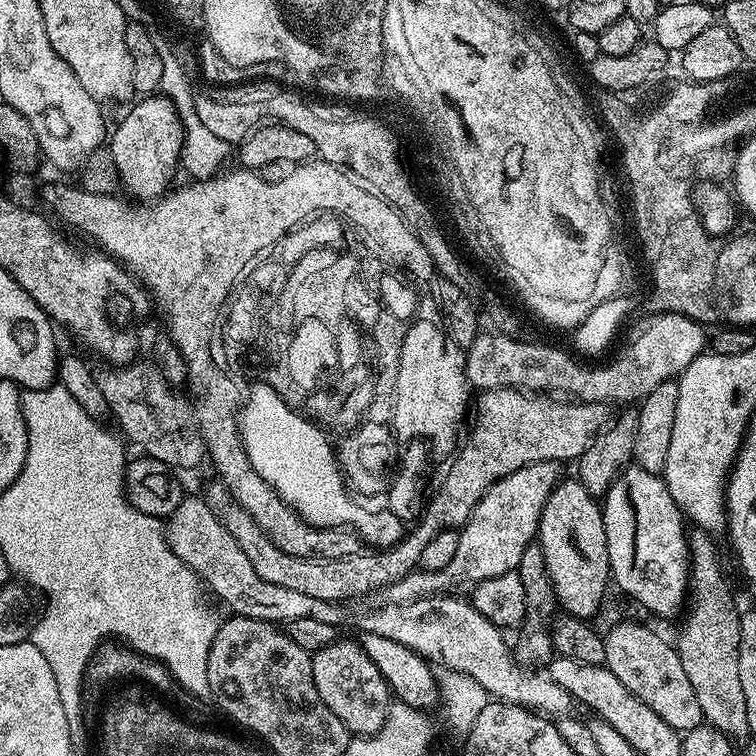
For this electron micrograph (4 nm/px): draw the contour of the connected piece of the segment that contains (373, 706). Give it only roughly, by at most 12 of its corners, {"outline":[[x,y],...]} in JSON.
{"outline":[[363,643],[312,653],[318,698],[353,737],[383,730],[394,696]]}

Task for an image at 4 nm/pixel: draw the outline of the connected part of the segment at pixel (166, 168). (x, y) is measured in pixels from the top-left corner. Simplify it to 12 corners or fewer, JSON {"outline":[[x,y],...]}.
{"outline":[[163,94],[141,95],[110,147],[123,191],[169,191],[184,123]]}

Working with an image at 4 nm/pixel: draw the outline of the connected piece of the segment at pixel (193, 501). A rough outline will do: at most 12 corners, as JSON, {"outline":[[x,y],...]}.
{"outline":[[199,495],[167,517],[170,550],[237,616],[348,623],[549,718],[572,695],[518,663],[467,599],[347,612],[258,578]]}

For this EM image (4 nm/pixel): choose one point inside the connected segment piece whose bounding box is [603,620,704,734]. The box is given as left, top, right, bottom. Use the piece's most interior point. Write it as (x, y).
(650, 668)

